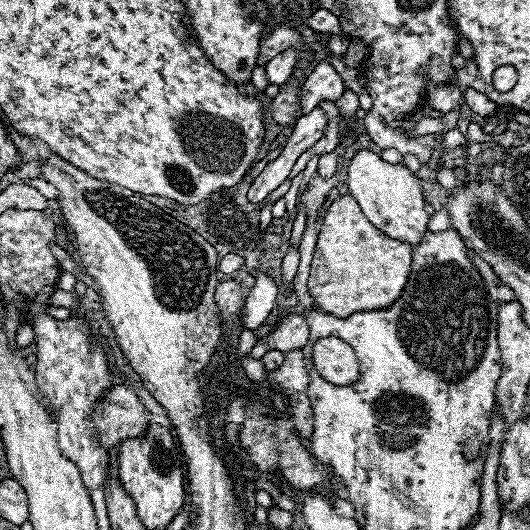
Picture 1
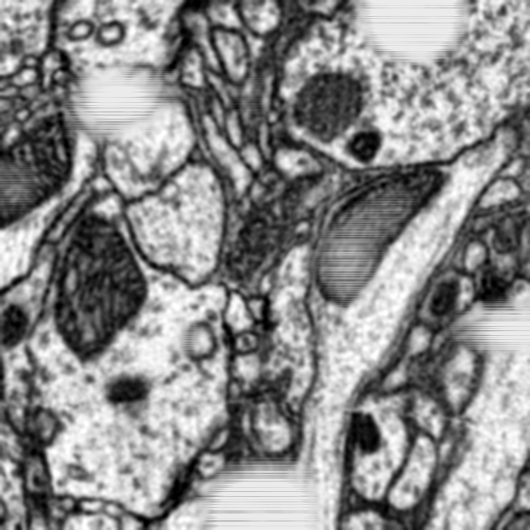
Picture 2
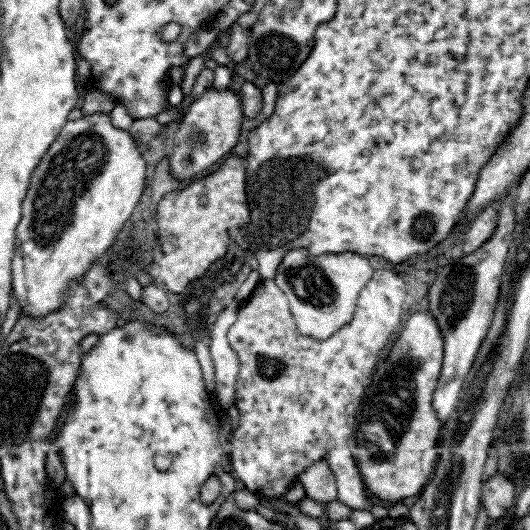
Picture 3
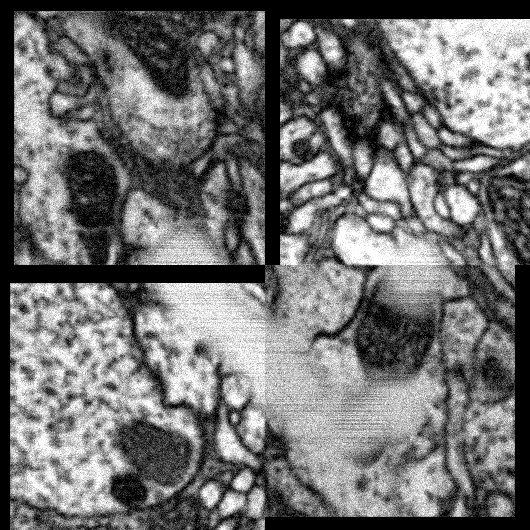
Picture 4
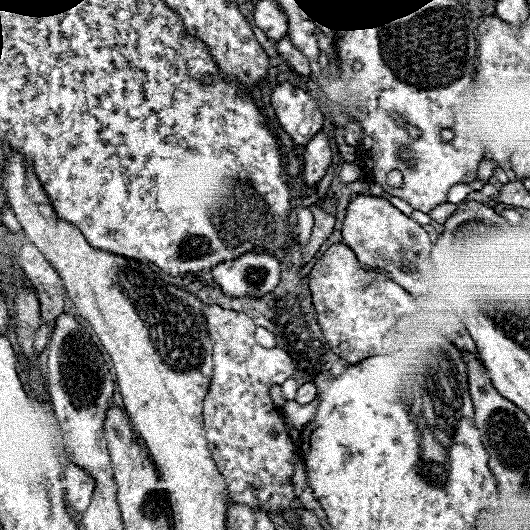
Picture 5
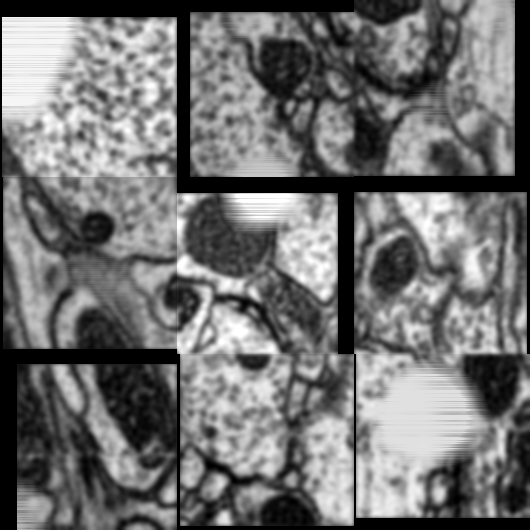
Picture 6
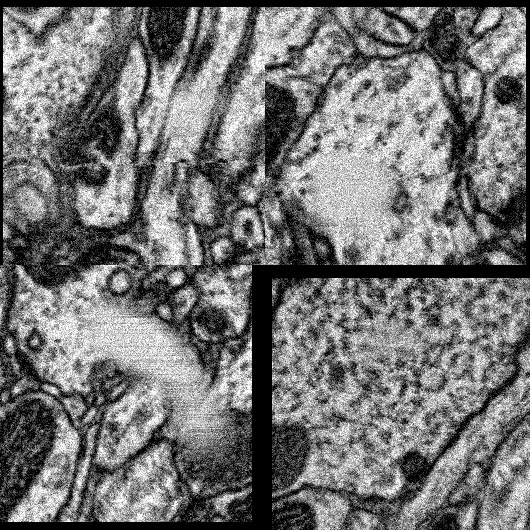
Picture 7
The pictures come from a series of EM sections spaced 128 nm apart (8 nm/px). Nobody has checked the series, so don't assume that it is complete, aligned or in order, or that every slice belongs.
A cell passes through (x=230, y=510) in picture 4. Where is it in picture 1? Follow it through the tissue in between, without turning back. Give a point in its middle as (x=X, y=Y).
(x=304, y=159)

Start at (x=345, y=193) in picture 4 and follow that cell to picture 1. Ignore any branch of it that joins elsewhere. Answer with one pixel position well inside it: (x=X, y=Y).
(x=328, y=164)

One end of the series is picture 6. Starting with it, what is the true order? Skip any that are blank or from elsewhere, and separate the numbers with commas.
6, 3, 7, 5, 2, 1, 4

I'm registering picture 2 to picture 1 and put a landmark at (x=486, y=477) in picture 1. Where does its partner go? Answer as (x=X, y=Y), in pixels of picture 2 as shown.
(x=35, y=446)

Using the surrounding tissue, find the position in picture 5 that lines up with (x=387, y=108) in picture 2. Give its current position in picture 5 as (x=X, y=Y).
(x=167, y=195)

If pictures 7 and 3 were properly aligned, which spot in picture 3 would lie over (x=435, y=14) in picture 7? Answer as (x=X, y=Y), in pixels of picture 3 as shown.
(x=193, y=286)

